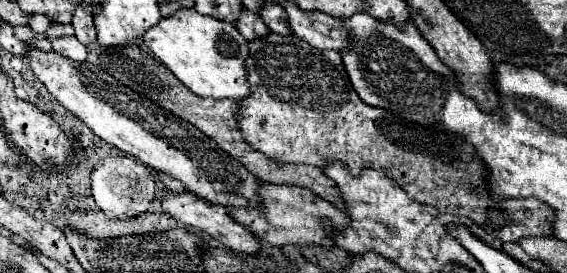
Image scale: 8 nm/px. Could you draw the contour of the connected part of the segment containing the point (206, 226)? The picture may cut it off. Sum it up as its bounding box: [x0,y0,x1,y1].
[161,189,261,253]

